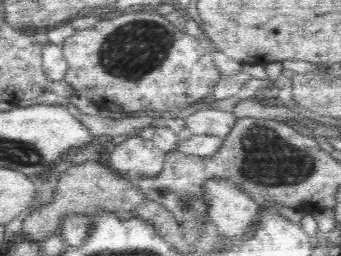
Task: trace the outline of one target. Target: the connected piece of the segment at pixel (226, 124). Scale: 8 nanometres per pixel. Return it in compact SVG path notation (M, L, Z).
M205 109L194 112L185 118L185 128L194 136L224 137L237 121L236 116L220 109Z

